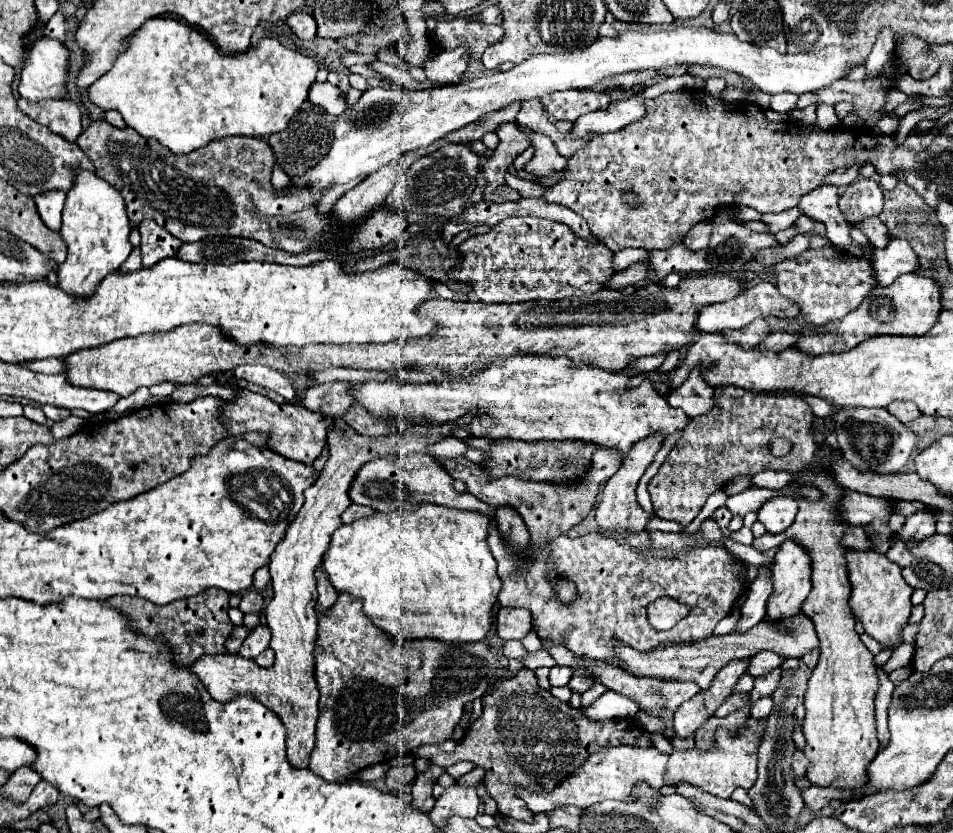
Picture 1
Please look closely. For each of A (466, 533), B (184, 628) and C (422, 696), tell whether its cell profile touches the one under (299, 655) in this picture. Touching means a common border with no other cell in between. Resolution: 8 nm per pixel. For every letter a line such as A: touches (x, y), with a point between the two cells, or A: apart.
A: touches (329, 545)
B: touches (205, 655)
C: touches (318, 691)

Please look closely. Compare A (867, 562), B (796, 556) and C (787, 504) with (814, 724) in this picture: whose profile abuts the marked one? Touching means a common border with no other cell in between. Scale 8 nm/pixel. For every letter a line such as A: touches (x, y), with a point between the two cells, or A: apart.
A: touches (850, 584)
B: touches (810, 567)
C: touches (794, 518)

